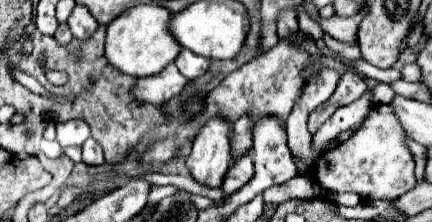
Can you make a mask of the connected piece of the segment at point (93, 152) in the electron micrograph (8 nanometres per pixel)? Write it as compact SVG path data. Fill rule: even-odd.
M90 137L84 147L82 147L82 161L86 165L102 165L104 163L104 155L102 155L102 147Z

